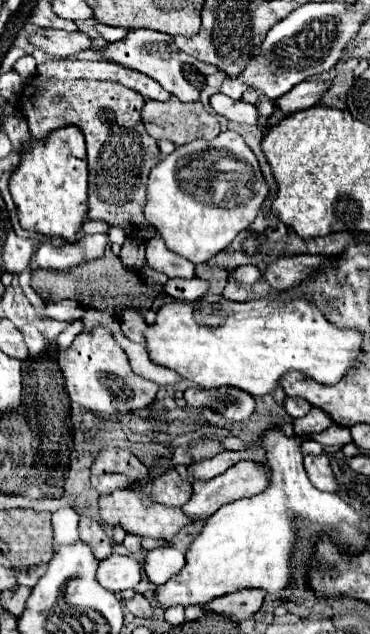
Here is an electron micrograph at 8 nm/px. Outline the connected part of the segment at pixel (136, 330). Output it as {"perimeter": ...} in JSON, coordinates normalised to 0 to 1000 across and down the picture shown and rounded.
{"perimeter":[[[346,487],[346,491],[330,497],[324,509],[330,509],[330,522],[335,522],[335,528],[341,528],[346,535],[357,535],[362,541],[378,541],[378,544],[389,544],[389,547],[395,547],[389,522],[395,522],[395,516],[400,516],[400,513],[395,513],[389,500],[384,500],[373,491]]]}

